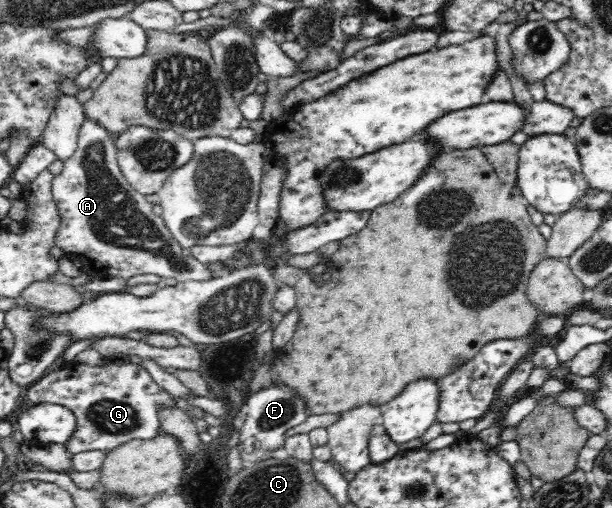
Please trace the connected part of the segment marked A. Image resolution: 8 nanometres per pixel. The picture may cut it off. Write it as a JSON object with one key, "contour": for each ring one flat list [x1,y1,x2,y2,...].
{"contour":[[85,119,79,128,79,136,74,154,62,161,60,174,51,180,51,193,60,217,60,224,55,232,56,247,65,257,84,262,88,268,102,270,102,276,118,274,127,280,142,274,157,274,162,278,190,279,207,281,212,279,209,270,191,256,186,259,180,244,173,240,164,219,152,213,153,204,143,194,133,190,132,185,124,178,117,163,117,148,114,135,110,134,96,121]]}

